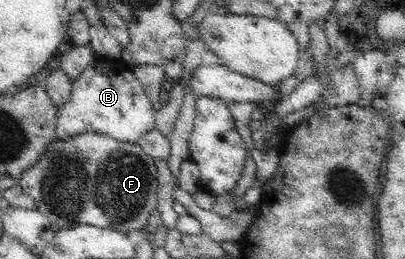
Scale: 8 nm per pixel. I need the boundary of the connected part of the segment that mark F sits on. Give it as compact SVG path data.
M86 131L64 140L56 137L39 161L20 175L18 184L58 229L87 224L100 228L114 227L128 234L129 231L144 229L149 215L158 205L158 171L153 159L138 143L121 142L105 134Z

